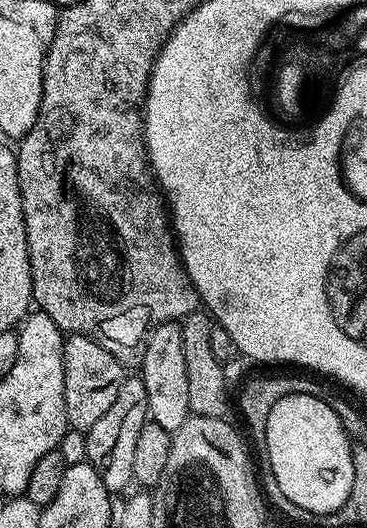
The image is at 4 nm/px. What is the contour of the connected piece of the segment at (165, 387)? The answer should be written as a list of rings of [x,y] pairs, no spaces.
[[[168,321],[156,325],[148,334],[141,357],[139,376],[147,389],[149,416],[159,427],[173,434],[191,416],[187,403],[187,363],[183,360],[183,335],[180,324]]]

